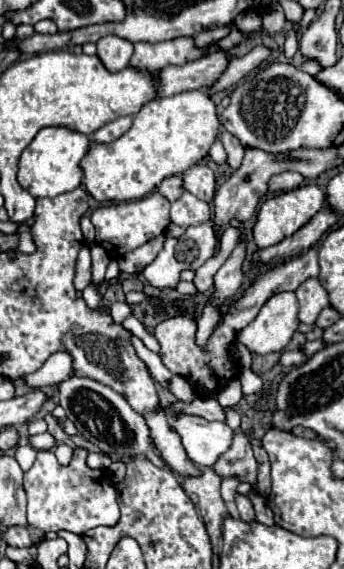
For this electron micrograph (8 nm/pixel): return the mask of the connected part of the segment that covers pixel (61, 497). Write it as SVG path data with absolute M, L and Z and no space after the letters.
M76 449L68 467L62 467L52 451L38 451L32 469L24 473L24 489L28 495L28 523L45 533L68 529L84 535L84 531L98 525L112 525L120 517L110 473L86 467L86 449Z

